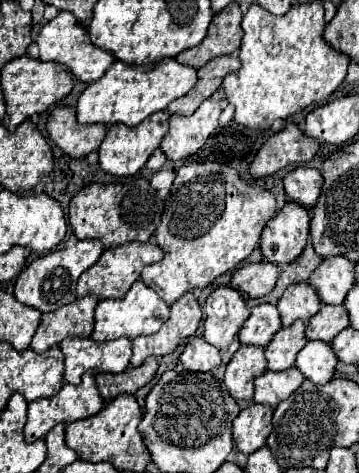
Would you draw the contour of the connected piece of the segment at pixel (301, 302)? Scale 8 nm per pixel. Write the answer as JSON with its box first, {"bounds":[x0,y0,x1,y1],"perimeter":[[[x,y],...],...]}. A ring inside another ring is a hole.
{"bounds":[276,283,320,327],"perimeter":[[[296,283],[284,291],[276,307],[280,311],[282,325],[290,327],[296,319],[306,323],[310,317],[314,317],[320,311],[320,297],[308,283]]]}

